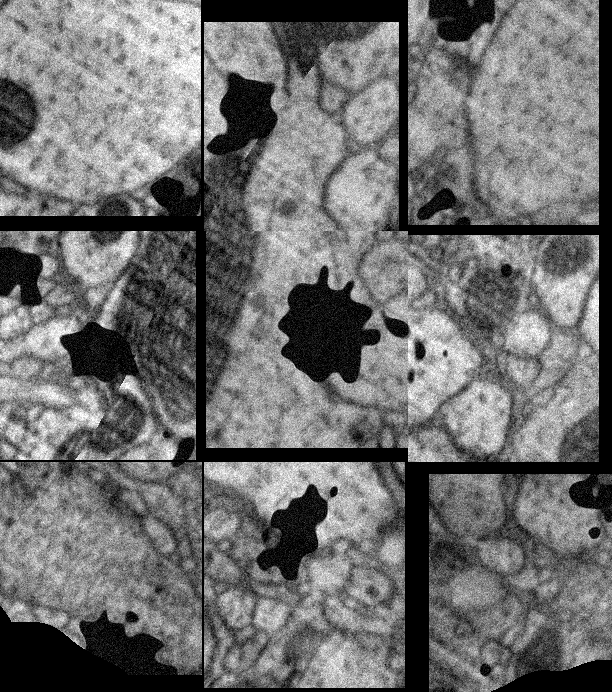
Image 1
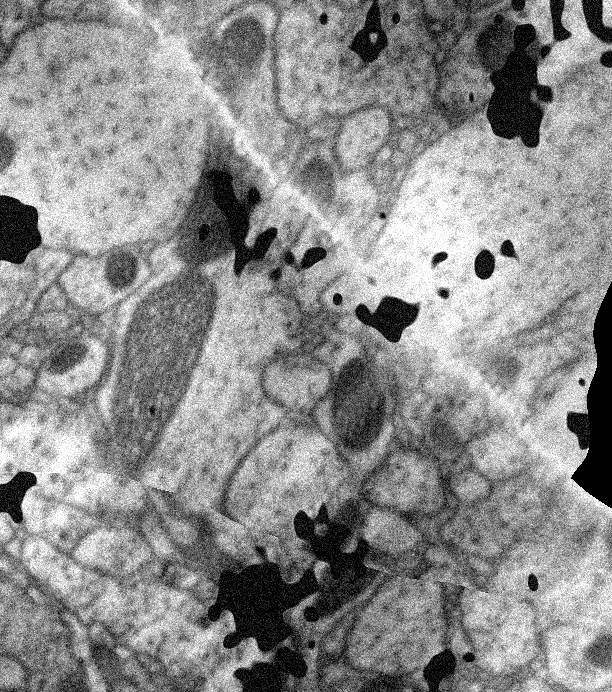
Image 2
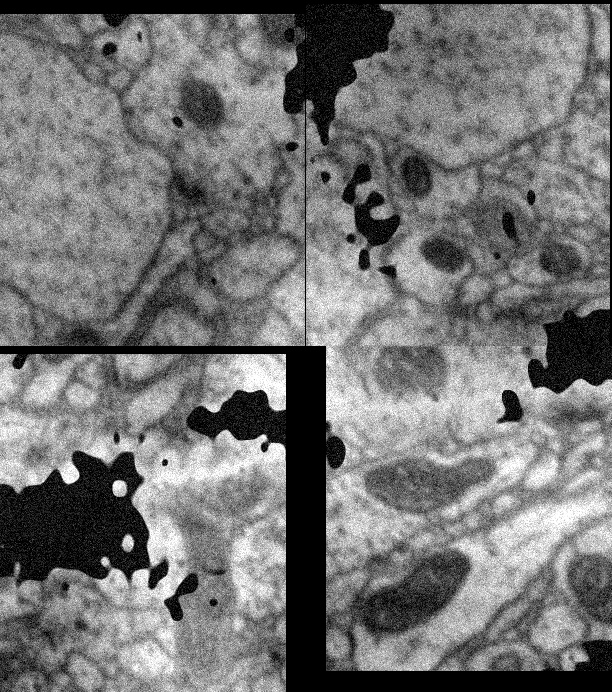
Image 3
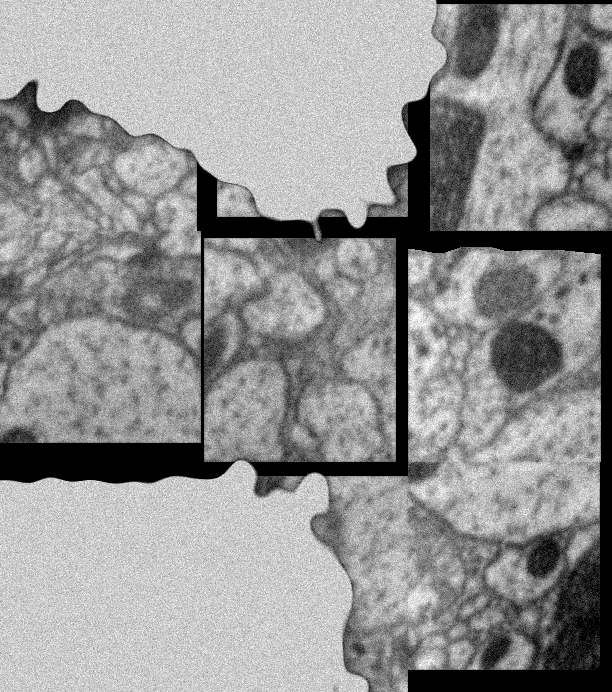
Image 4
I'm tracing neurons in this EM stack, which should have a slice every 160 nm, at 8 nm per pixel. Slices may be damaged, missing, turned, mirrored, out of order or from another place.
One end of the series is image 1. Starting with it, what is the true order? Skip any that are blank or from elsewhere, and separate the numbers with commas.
1, 4, 2, 3

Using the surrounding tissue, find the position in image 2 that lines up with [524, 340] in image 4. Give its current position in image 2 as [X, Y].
[499, 33]

